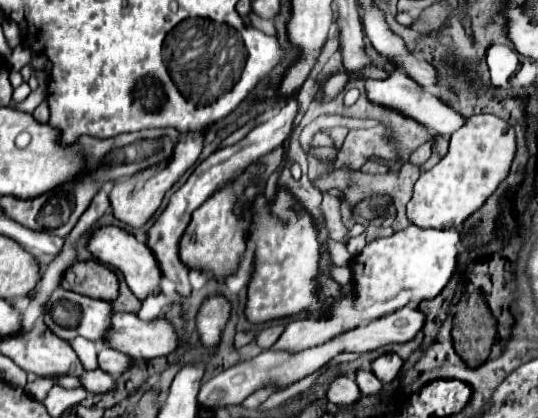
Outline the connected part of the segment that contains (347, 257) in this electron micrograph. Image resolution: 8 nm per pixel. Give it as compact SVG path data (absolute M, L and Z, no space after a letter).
M332 239L324 243L324 250L337 266L348 265L353 259L345 245Z

